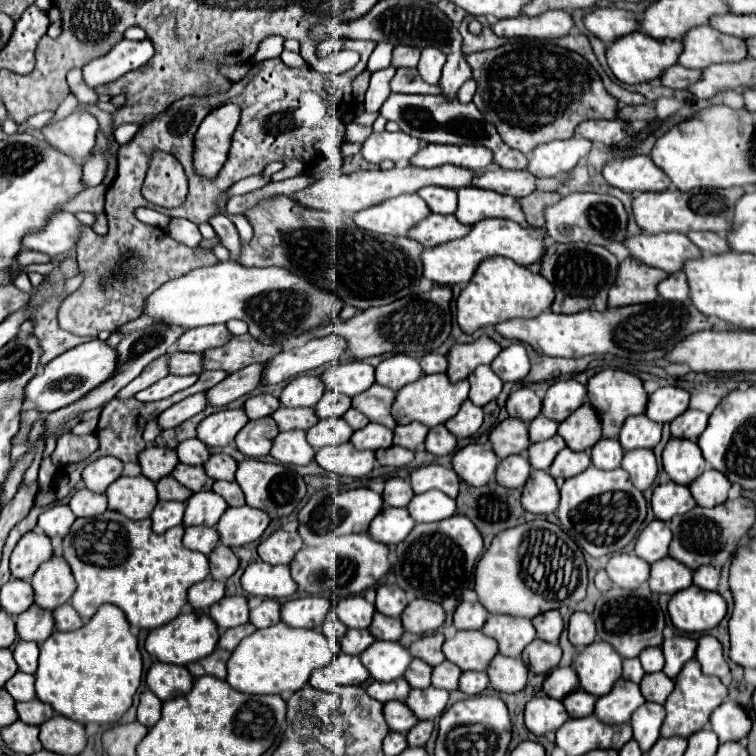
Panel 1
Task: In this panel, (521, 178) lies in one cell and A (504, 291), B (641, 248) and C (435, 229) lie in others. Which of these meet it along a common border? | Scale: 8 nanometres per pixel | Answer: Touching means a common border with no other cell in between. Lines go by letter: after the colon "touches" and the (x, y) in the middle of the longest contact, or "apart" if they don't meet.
A: apart
B: apart
C: apart

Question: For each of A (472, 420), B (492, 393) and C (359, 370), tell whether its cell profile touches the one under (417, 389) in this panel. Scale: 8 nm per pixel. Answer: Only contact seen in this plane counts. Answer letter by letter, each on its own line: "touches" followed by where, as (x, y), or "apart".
A: touches (457, 411)
B: touches (468, 389)
C: apart

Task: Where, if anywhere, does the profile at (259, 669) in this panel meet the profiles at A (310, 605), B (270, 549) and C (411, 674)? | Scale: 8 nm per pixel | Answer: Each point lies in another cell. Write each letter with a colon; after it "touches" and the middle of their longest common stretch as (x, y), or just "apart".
A: touches (298, 627)
B: apart
C: apart

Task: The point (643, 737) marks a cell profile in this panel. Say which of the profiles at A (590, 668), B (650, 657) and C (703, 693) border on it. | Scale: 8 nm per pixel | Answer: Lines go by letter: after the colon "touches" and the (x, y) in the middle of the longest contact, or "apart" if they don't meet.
A: apart
B: apart
C: touches (663, 720)

